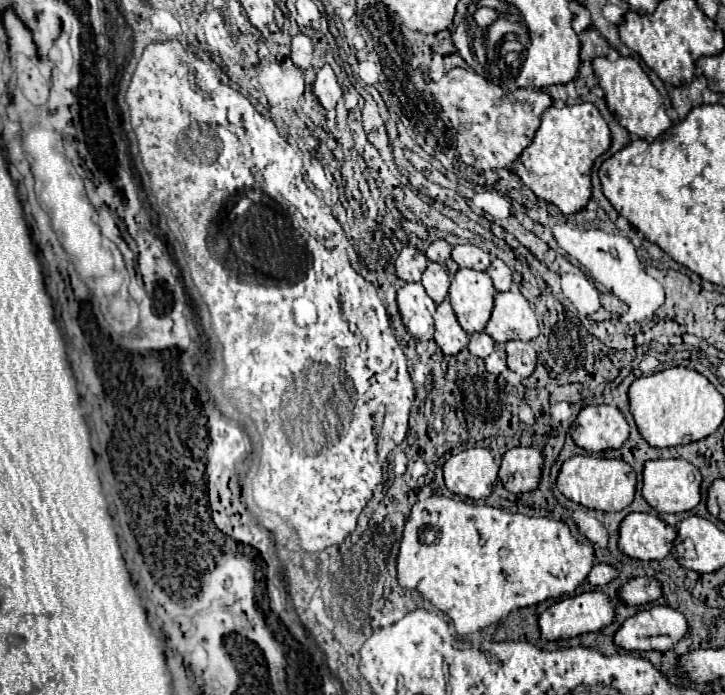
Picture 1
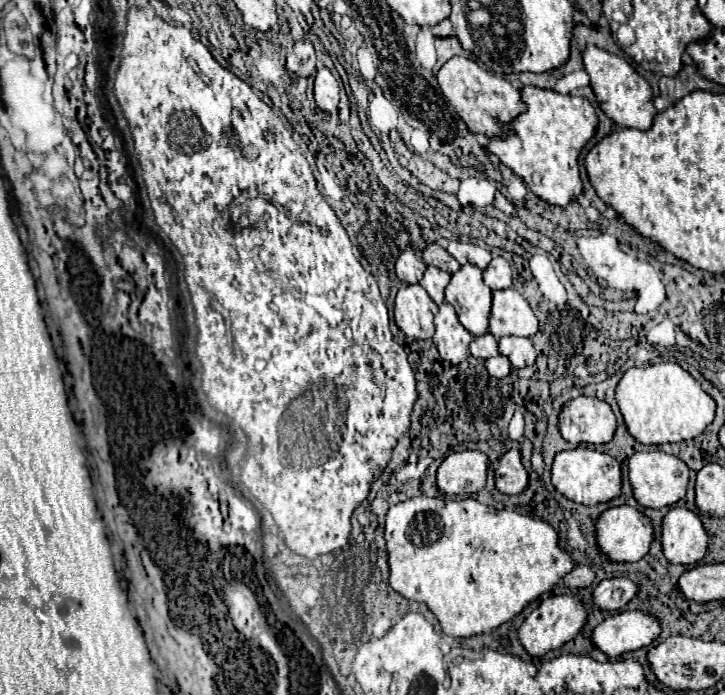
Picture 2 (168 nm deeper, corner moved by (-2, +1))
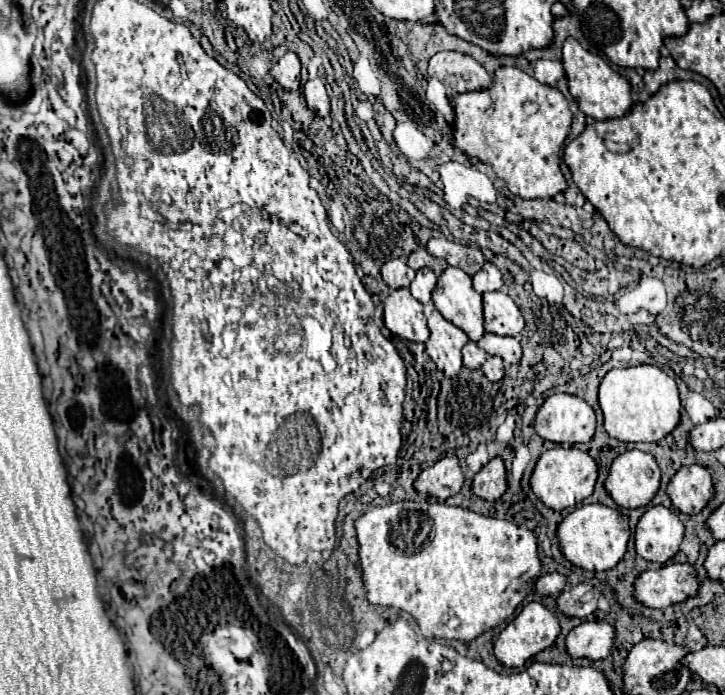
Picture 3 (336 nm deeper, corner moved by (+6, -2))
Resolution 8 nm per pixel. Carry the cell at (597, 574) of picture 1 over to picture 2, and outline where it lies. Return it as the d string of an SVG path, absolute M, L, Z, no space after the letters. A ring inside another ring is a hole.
M578 565L574 567L568 575L564 575L562 583L570 589L580 589L580 587L588 587L590 583L594 581L594 571L590 567L584 567L584 565Z

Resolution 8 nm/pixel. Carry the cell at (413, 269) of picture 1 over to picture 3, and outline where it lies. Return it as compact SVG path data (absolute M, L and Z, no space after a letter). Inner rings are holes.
M392 258L382 266L382 278L390 288L410 286L408 280L408 264L402 258Z

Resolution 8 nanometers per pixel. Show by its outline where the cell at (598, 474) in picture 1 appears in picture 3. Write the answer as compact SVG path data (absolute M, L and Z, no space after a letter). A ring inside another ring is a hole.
M554 448L546 450L540 460L536 462L536 468L530 478L530 486L534 494L552 510L564 510L574 508L582 500L586 500L596 486L598 480L598 464L594 458L590 458L586 452L578 448Z

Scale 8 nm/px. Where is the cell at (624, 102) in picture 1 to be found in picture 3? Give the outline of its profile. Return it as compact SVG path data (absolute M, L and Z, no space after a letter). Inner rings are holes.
M568 38L562 48L562 64L566 68L566 78L570 86L570 94L576 98L580 110L592 118L592 120L610 120L610 118L622 118L634 108L634 94L632 86L626 78L622 78L618 72L610 68L610 64L600 58L598 54L592 54L580 46L578 40Z

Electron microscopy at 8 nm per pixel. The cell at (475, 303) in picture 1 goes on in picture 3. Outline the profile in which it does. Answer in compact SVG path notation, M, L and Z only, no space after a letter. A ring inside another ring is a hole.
M448 266L438 278L432 300L442 316L464 330L470 340L478 342L484 336L482 296L472 288L472 278L464 270Z

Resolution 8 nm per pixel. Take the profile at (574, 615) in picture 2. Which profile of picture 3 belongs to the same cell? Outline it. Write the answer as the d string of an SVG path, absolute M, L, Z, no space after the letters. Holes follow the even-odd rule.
M530 602L528 606L522 608L522 612L500 632L500 636L494 642L494 654L496 658L508 666L508 668L518 668L524 666L526 660L530 660L532 656L536 656L538 652L542 652L544 648L552 646L554 640L560 634L560 622L556 618L554 612L550 612L544 604L540 602Z

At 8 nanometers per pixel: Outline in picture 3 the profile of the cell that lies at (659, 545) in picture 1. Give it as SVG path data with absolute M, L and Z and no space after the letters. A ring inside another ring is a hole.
M586 504L570 512L558 526L560 548L564 556L590 572L602 572L614 568L626 554L630 542L630 526L628 518L622 516L616 508L608 508L604 504Z

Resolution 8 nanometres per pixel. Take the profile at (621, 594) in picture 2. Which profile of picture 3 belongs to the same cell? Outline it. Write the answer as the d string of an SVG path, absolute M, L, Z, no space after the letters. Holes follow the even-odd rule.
M578 584L570 590L564 590L558 596L558 610L566 616L586 618L592 612L596 612L596 604L600 600L602 592L590 584Z

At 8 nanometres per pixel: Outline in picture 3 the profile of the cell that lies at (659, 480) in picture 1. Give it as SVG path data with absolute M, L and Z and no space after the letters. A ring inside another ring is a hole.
M626 450L620 454L606 478L606 490L622 508L646 506L658 492L662 470L652 454Z

